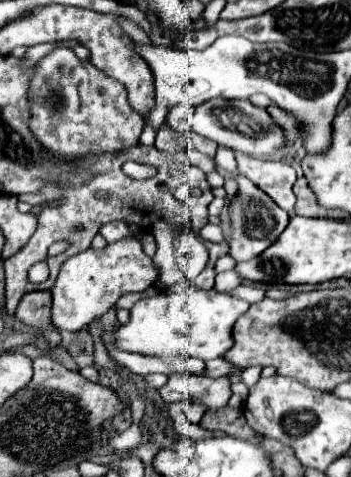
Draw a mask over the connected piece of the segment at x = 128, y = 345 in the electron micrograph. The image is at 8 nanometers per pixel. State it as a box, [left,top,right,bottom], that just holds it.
[114,283,250,361]

